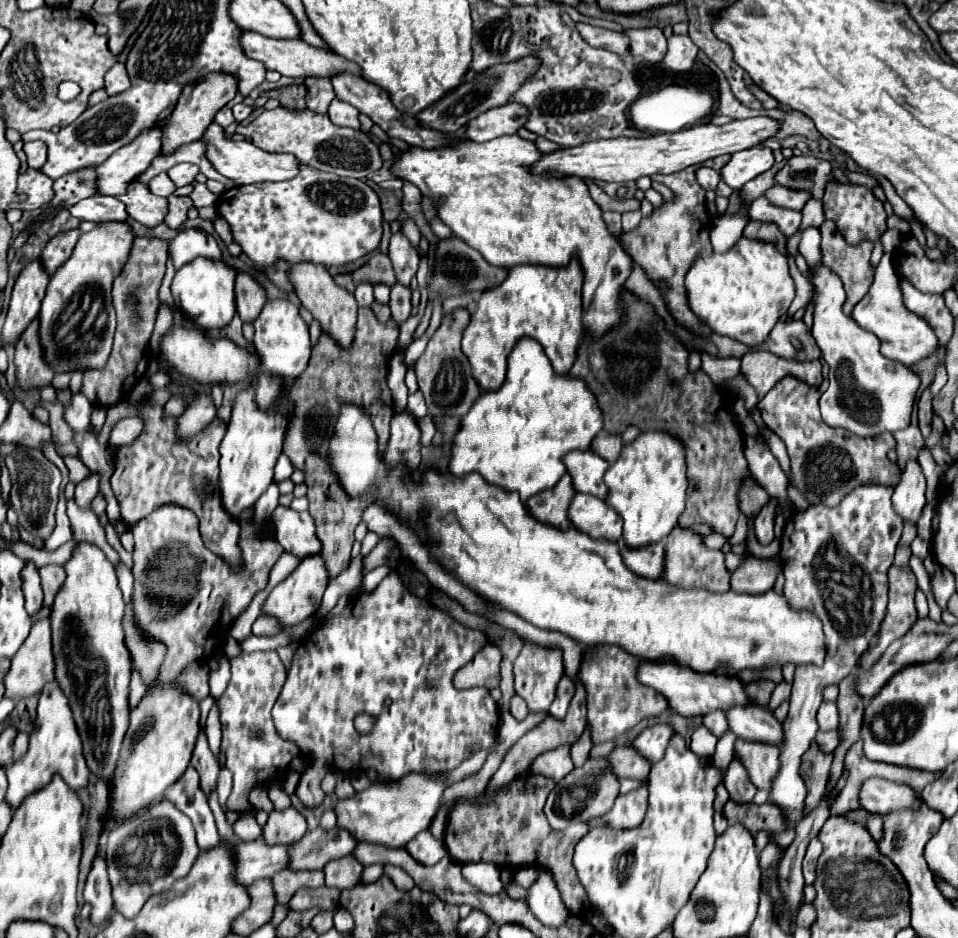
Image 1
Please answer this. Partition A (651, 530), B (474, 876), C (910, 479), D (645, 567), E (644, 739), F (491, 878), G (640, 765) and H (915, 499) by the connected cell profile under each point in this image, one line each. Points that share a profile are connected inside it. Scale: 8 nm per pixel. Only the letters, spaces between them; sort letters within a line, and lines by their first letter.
A
B F
C H
D
E
G

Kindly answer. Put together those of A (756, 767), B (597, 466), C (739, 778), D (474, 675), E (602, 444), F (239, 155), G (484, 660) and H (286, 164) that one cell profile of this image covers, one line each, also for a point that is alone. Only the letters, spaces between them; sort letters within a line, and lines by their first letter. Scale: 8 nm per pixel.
A
B
C
D G
E
F H

